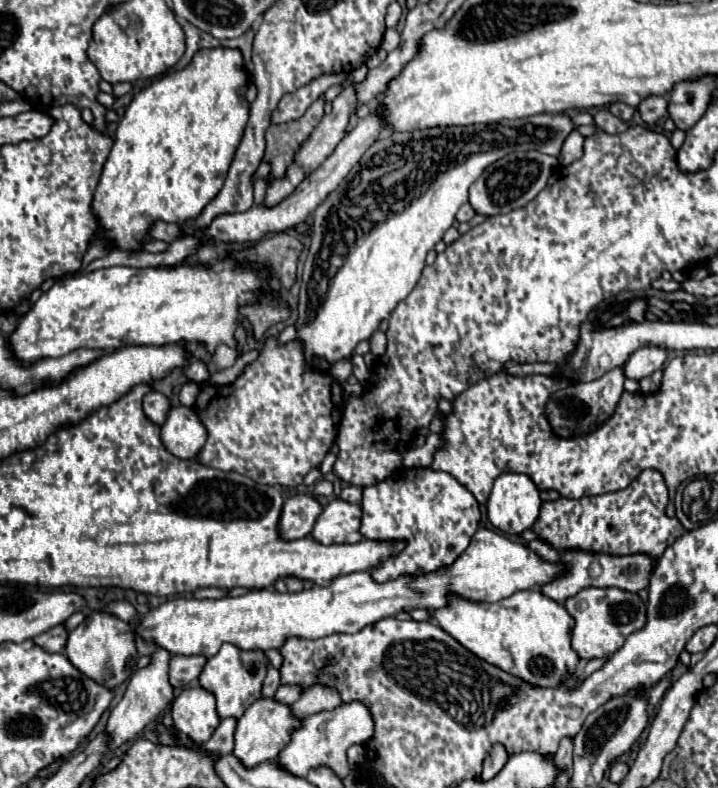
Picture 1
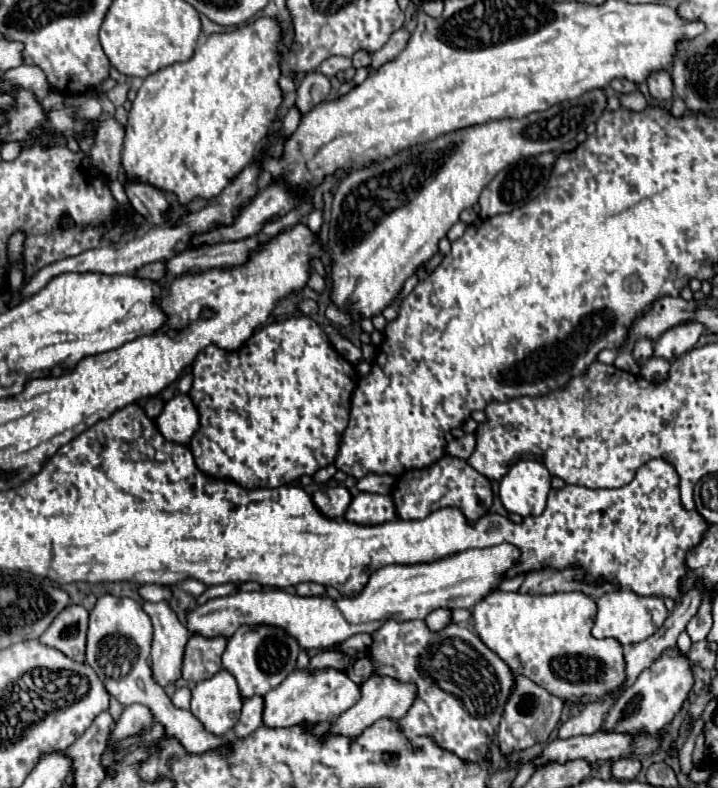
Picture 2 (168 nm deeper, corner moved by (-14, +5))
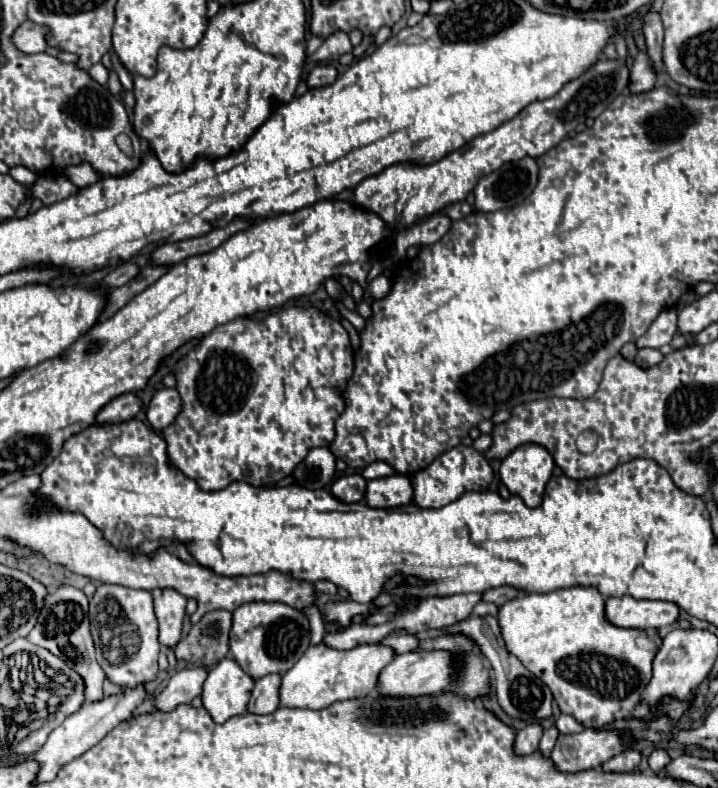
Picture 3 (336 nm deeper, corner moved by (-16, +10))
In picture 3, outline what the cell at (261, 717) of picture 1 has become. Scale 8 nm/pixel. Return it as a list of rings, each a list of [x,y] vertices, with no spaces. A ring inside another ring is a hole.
[[[326,643],[310,645],[304,657],[282,677],[280,705],[282,707],[304,707],[304,709],[324,709],[334,701],[366,697],[378,687],[380,671],[396,657],[394,649],[382,643],[358,645],[348,651],[338,651]]]

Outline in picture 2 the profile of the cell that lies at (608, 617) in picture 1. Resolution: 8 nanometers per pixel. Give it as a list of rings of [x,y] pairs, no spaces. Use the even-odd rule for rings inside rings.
[[[614,590],[610,594],[604,594],[602,598],[596,600],[598,614],[594,618],[592,634],[594,638],[614,638],[622,646],[626,644],[636,644],[658,632],[658,628],[664,624],[668,610],[658,596],[638,596],[632,590]]]

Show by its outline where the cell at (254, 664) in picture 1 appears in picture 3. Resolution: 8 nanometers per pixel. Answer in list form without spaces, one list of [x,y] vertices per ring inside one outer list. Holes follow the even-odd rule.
[[[252,601],[244,603],[234,611],[234,621],[230,629],[230,653],[238,665],[254,679],[268,673],[286,673],[308,649],[310,645],[310,625],[304,613],[298,609],[278,603],[278,601]]]

